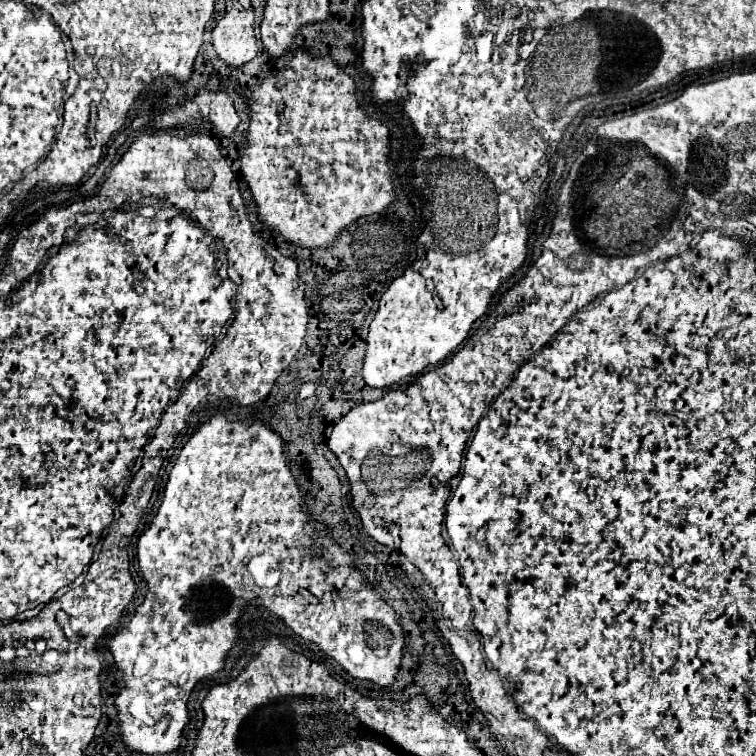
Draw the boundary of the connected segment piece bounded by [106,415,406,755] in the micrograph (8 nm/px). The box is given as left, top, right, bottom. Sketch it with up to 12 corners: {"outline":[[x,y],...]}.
{"outline":[[214,415],[138,539],[108,641],[128,751],[164,755],[248,603],[390,687],[396,611],[262,421]]}

